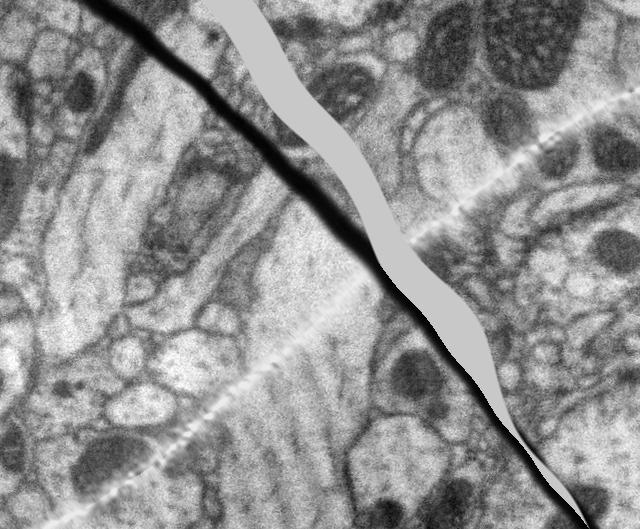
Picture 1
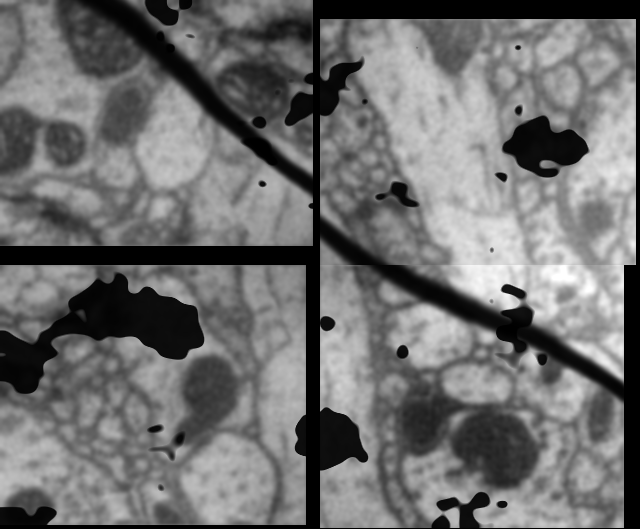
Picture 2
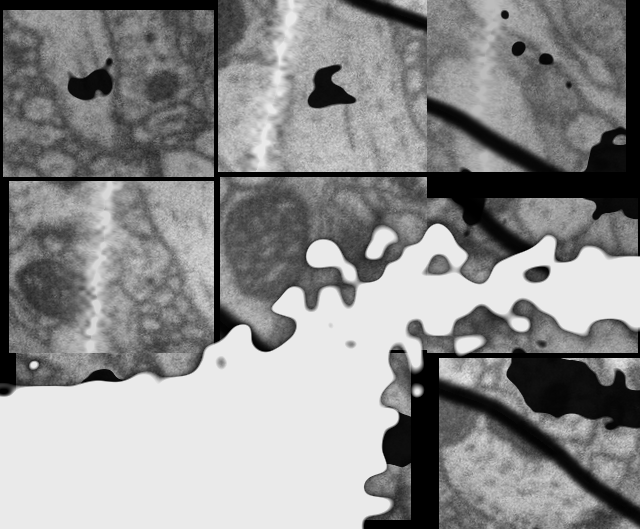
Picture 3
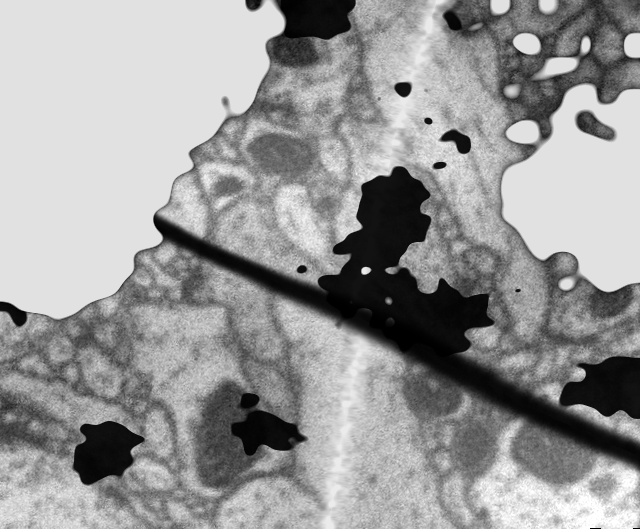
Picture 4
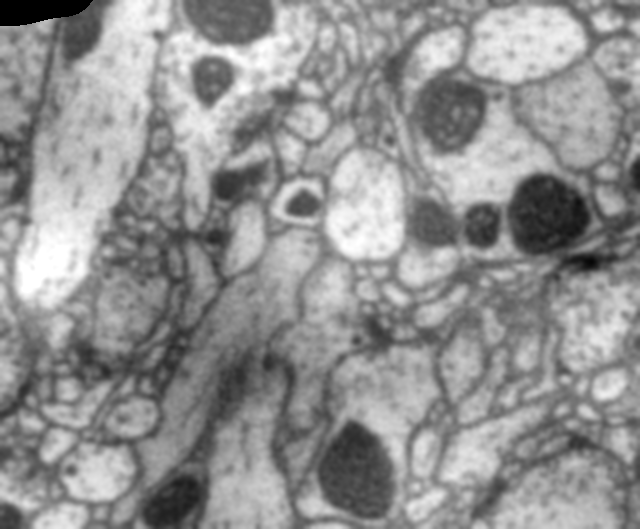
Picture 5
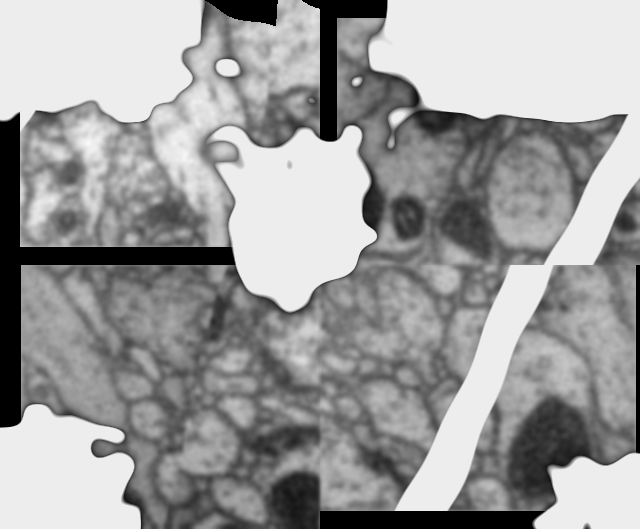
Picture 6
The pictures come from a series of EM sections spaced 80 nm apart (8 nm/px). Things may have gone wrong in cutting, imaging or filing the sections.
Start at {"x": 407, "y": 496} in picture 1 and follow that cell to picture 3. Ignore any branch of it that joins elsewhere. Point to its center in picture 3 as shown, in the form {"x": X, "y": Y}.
{"x": 245, "y": 114}

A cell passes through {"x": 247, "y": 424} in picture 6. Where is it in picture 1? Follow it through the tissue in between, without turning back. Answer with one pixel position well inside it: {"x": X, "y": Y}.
{"x": 127, "y": 355}

